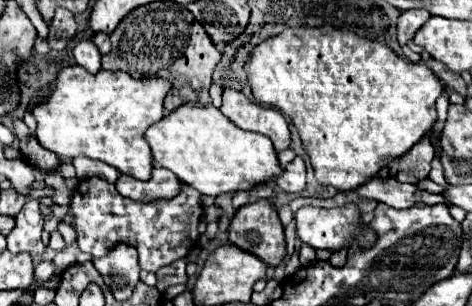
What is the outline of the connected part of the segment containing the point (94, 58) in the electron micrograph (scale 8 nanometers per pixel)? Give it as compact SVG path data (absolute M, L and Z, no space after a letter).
M81 40L75 48L73 48L73 56L75 56L75 62L79 66L83 66L87 72L95 74L101 70L101 52L99 48L95 46L93 40Z

